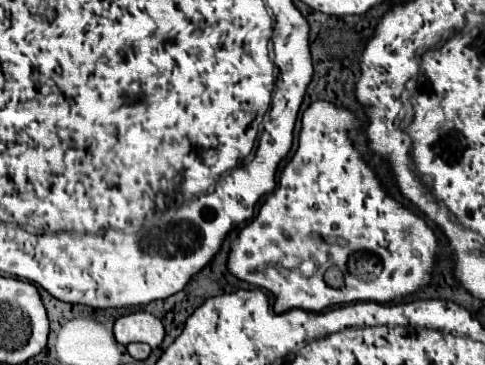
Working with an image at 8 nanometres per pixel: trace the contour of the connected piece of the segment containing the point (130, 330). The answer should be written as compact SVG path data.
M133 312L115 320L113 334L115 340L123 346L131 342L145 342L151 348L157 348L163 342L165 328L157 316L149 312Z

